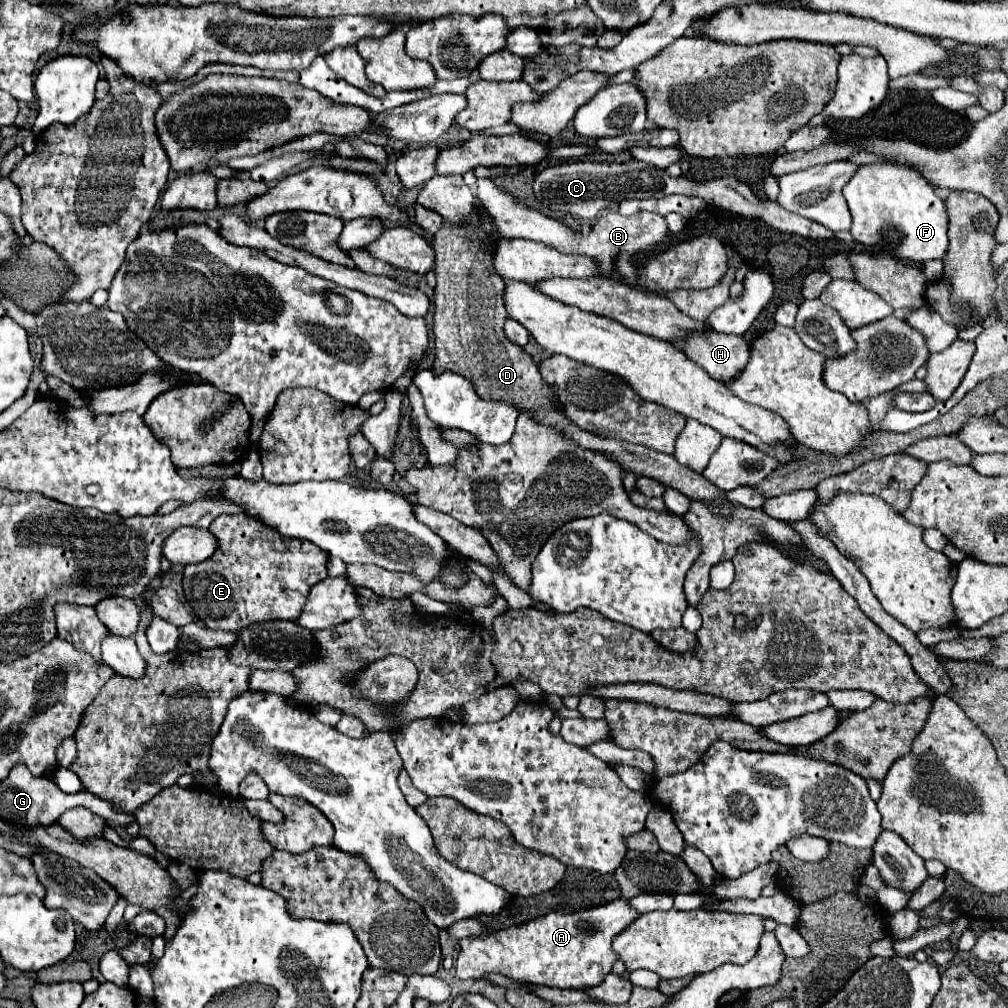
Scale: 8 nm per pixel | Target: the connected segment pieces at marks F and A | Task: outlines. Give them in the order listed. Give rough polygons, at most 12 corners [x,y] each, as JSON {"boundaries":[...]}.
{"boundaries":[[[859,164],[843,186],[851,234],[909,262],[941,260],[949,216],[903,164]],[[625,898],[459,940],[457,978],[597,986]]]}

